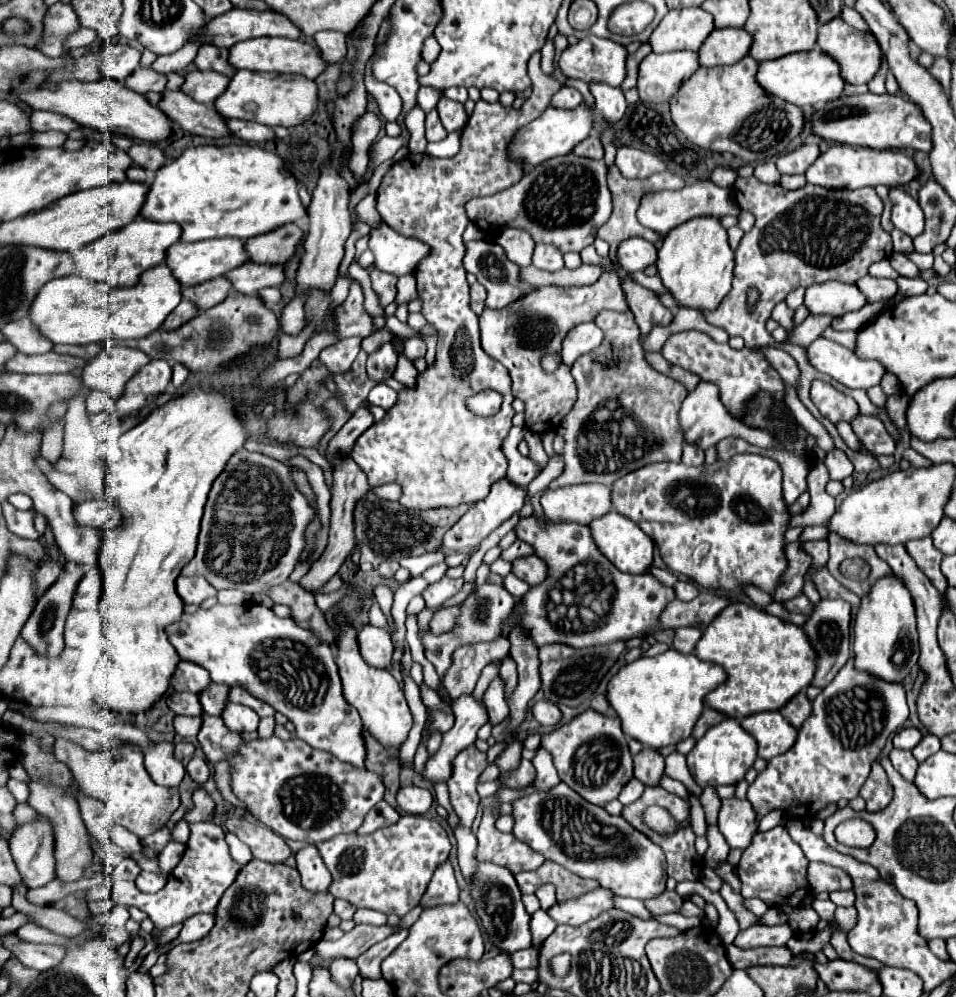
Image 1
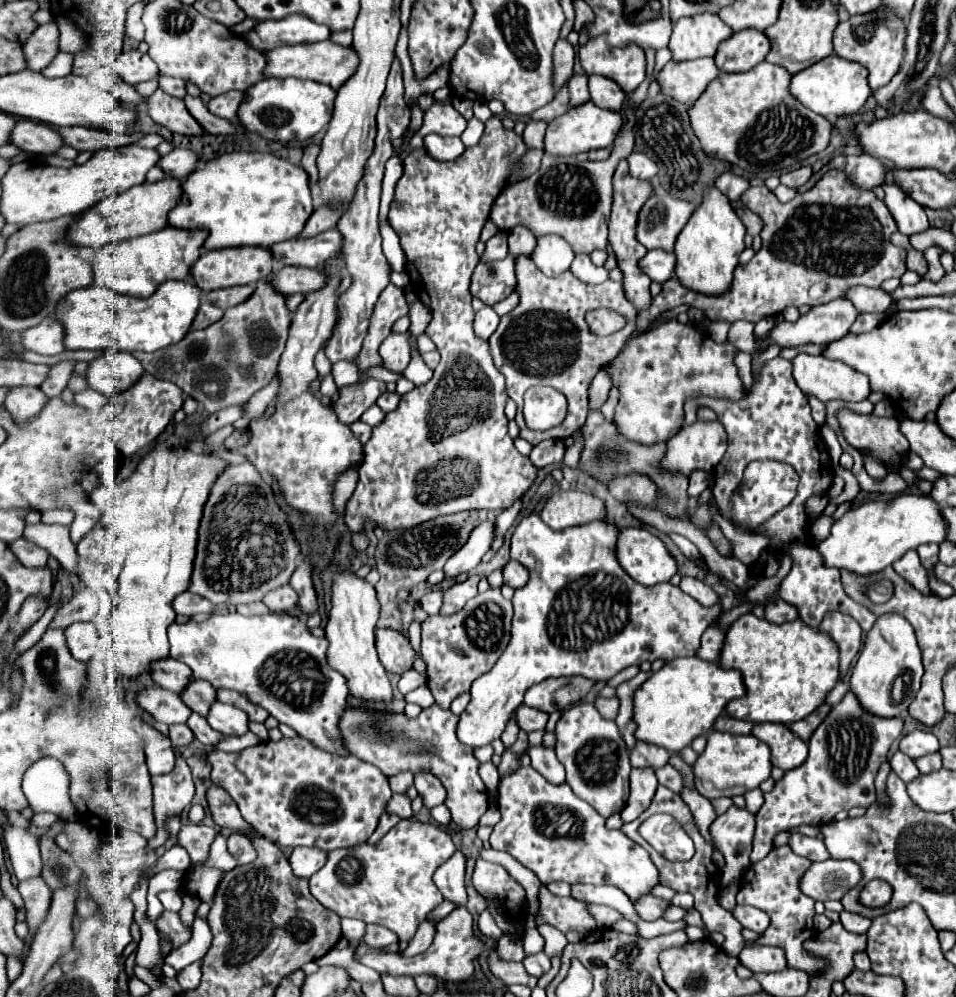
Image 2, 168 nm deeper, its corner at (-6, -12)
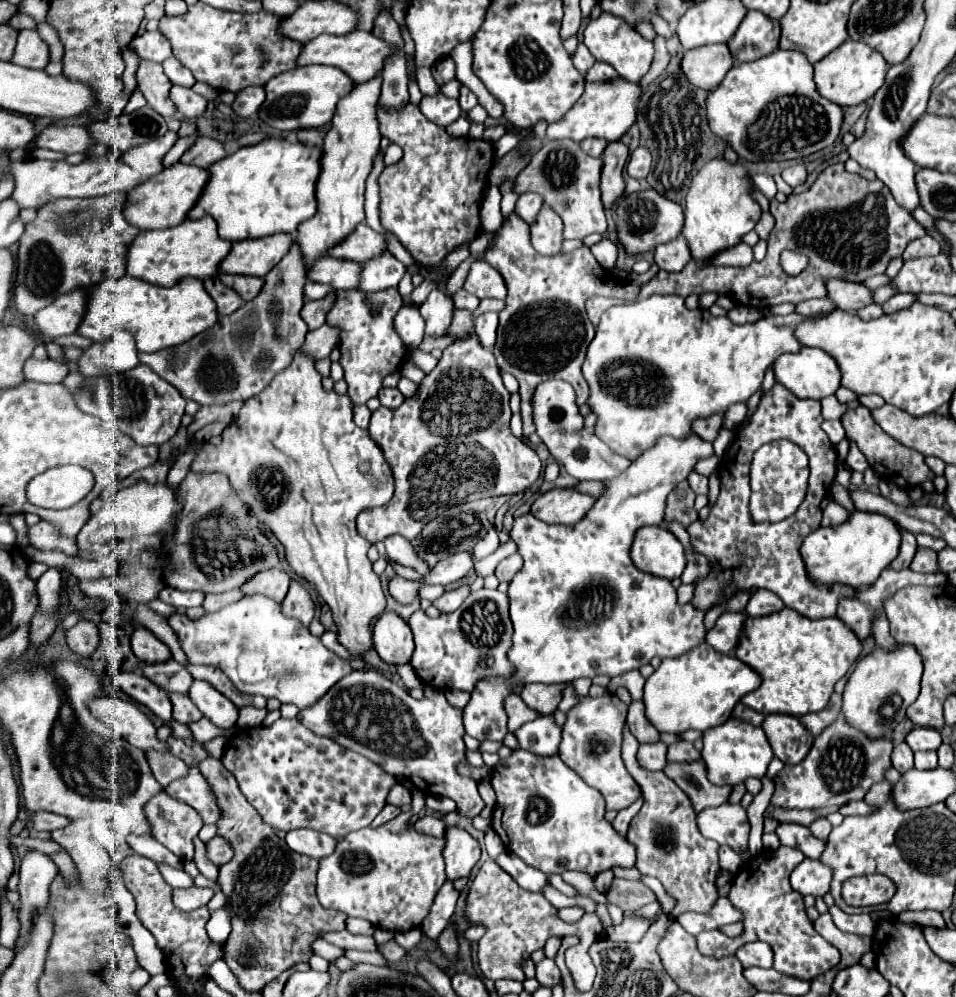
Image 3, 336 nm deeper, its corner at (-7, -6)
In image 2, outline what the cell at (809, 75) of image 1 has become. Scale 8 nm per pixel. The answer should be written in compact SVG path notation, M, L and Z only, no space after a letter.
M829 55L825 59L821 59L819 63L795 73L791 77L791 95L803 103L803 107L833 119L833 117L841 117L841 115L853 115L857 113L867 97L871 95L871 89L867 85L867 71L865 67L861 67L859 63L841 59L837 55Z

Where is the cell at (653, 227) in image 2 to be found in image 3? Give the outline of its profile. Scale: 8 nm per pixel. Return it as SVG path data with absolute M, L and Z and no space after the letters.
M654 189L638 191L638 193L628 193L618 201L618 207L614 211L614 223L618 231L618 243L624 247L628 255L640 255L646 251L654 251L656 245L668 243L678 237L682 231L682 221L684 221L684 211L678 203L662 197Z

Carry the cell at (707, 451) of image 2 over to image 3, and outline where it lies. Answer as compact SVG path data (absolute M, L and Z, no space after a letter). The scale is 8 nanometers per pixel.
M694 433L684 441L660 437L652 449L644 451L644 455L630 463L624 475L604 481L604 491L576 525L546 525L530 513L514 521L510 537L518 543L518 553L524 559L522 569L508 585L510 617L514 623L514 645L508 659L514 663L516 675L512 679L482 679L474 687L472 697L464 707L464 729L470 737L478 741L502 741L508 735L508 719L502 703L510 695L512 685L570 683L578 677L596 675L616 677L648 665L652 657L678 657L704 641L706 629L702 621L706 613L690 603L688 607L680 607L676 601L676 589L668 579L636 569L630 559L630 545L640 527L664 523L666 497L670 491L690 475L696 459L712 455L712 443L702 441Z

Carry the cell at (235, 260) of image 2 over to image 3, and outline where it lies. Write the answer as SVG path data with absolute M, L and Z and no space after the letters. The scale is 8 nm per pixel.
M274 233L260 239L238 241L232 245L228 257L220 263L220 271L264 277L274 265L282 261L292 243L294 239L290 233Z

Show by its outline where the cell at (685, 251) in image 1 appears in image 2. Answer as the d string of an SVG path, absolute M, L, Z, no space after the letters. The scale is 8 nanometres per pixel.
M707 189L703 203L691 215L689 223L677 237L675 243L675 277L679 283L695 293L703 295L723 295L731 289L733 271L739 263L739 253L745 249L743 243L745 227L737 213L733 211L729 199L719 189Z

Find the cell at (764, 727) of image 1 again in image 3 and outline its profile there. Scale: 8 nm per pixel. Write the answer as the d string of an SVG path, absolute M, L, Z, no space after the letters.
M772 713L764 719L762 729L766 731L774 755L788 765L800 763L814 741L812 733L794 715Z

